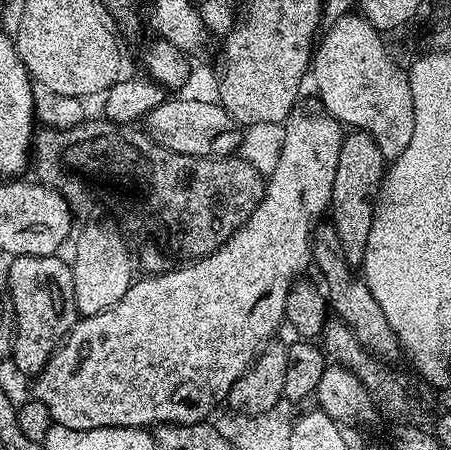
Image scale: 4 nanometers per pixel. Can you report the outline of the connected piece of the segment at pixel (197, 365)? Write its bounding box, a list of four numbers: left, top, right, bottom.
[33,110,345,432]

